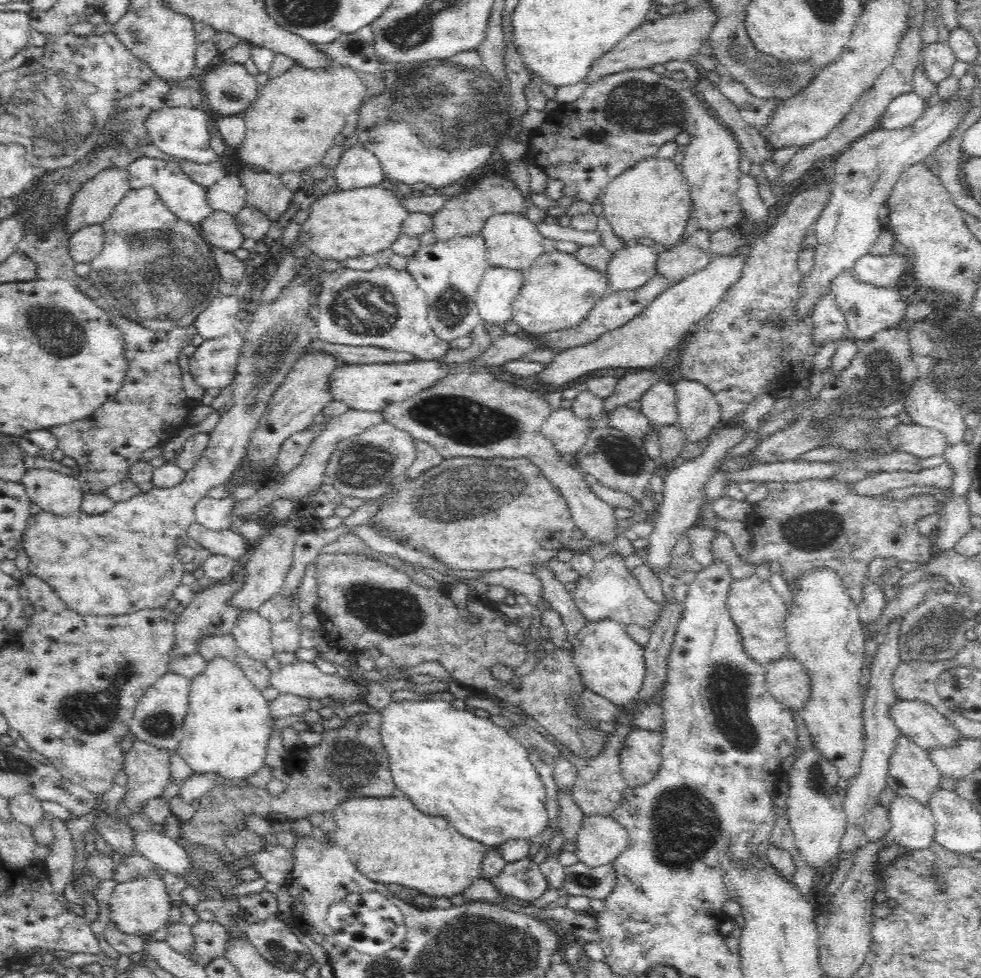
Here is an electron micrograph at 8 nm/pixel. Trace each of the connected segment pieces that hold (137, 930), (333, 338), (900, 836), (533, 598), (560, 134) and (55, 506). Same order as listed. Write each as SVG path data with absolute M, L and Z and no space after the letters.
M154 870L148 876L118 883L109 897L109 908L110 920L120 932L144 937L165 927L170 918L172 901L166 892L162 875Z
M343 266L332 273L326 273L321 282L321 292L316 304L318 338L339 345L407 352L416 355L420 361L433 360L443 357L449 351L450 345L434 332L428 310L426 293L407 270L398 271L390 266L378 266L366 271Z
M897 796L889 805L889 817L890 841L905 846L908 851L922 851L935 841L935 818L929 805L920 804L912 797Z
M512 567L496 569L482 575L479 580L488 586L500 585L512 589L516 594L527 597L529 603L539 603L545 595L542 582L534 572L528 572L526 569Z
M640 68L640 69L626 69L625 71L615 72L608 76L603 76L601 79L590 82L583 95L570 104L559 106L559 108L552 114L549 114L546 121L542 126L535 131L532 131L530 138L528 140L528 149L525 154L527 161L531 161L536 167L541 168L547 174L548 178L554 180L561 180L564 183L564 196L568 198L576 198L576 200L583 200L584 202L589 202L590 204L601 204L603 196L605 195L607 186L617 177L622 174L627 168L630 168L634 163L638 162L640 159L645 159L648 157L648 152L652 154L657 154L657 149L659 149L665 142L672 140L678 133L686 132L690 134L690 144L686 146L684 152L684 160L682 161L682 172L686 177L686 182L691 188L691 199L693 205L691 206L690 218L694 218L696 221L697 230L709 230L710 232L716 232L716 230L722 229L737 229L738 222L741 215L741 200L737 195L739 187L739 176L740 172L740 154L742 149L739 147L739 143L735 138L734 134L726 125L718 120L716 115L705 105L705 102L698 95L692 93L688 79L682 80L680 82L674 79L664 77L664 75L658 75L654 73L650 68Z
M28 469L20 484L26 490L31 503L34 503L42 511L54 513L60 516L68 516L76 511L81 511L81 504L85 493L76 477L60 474L50 469Z

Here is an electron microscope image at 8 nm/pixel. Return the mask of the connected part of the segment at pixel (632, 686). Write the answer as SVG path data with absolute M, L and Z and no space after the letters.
M604 618L587 623L572 640L571 658L585 688L624 708L637 698L646 676L644 649L626 632L627 625Z

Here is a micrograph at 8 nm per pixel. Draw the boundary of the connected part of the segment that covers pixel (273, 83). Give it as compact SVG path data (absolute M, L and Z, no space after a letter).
M295 63L282 76L270 77L265 85L260 86L256 101L240 114L246 122L247 131L244 140L237 146L238 158L258 172L269 172L276 176L284 172L299 174L321 164L322 158L335 144L336 134L344 133L347 117L359 111L369 89L366 81L358 77L357 70L349 66L332 64L326 70L310 70Z

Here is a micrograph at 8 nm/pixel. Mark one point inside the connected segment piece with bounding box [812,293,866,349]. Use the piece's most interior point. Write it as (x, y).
(830, 324)

